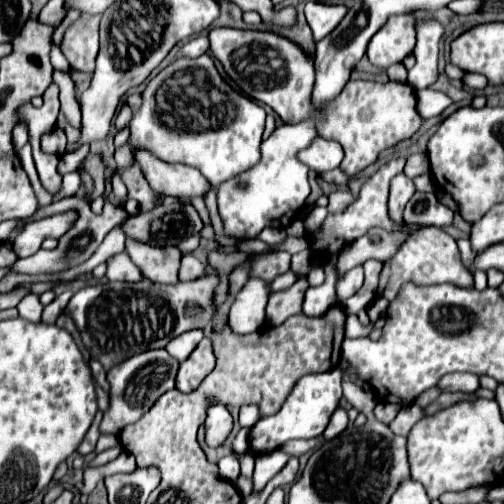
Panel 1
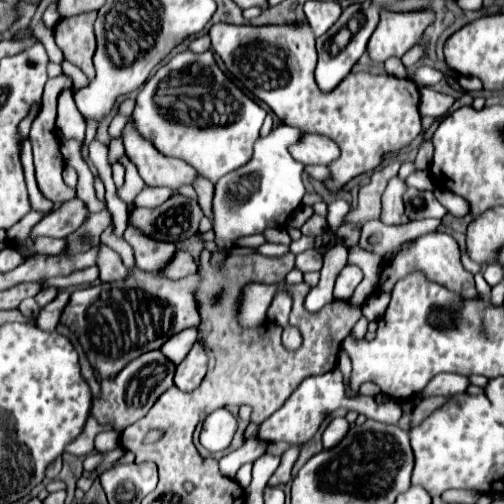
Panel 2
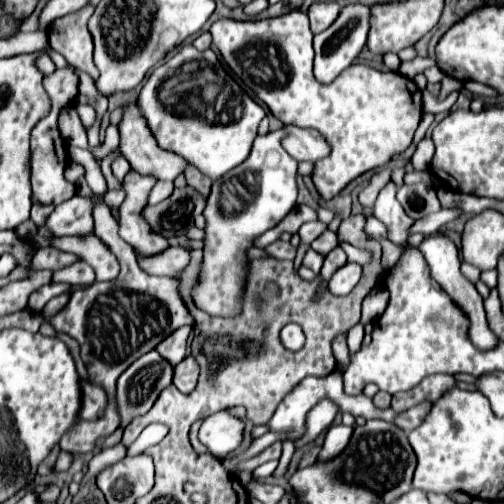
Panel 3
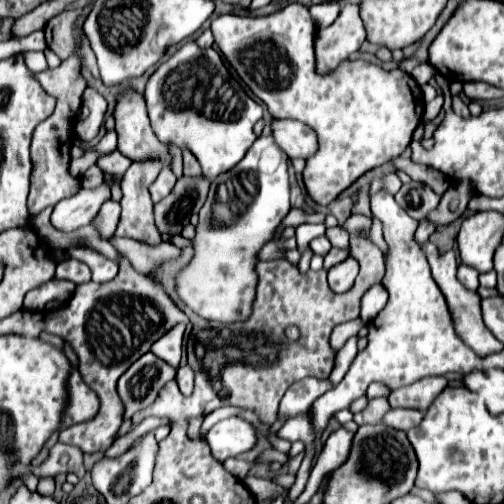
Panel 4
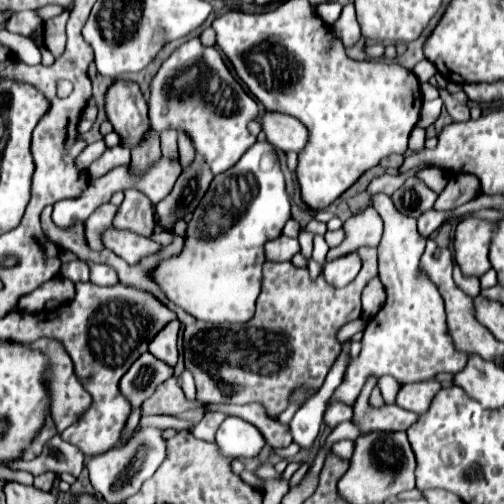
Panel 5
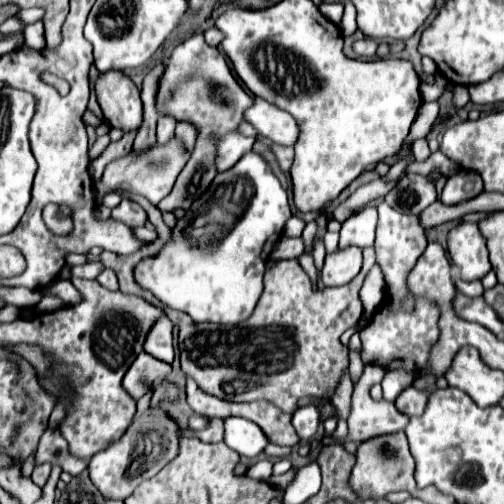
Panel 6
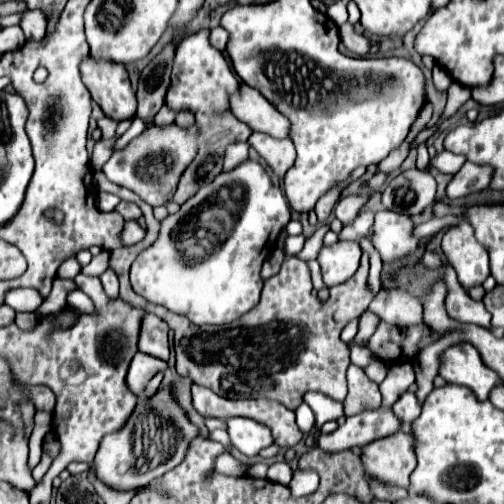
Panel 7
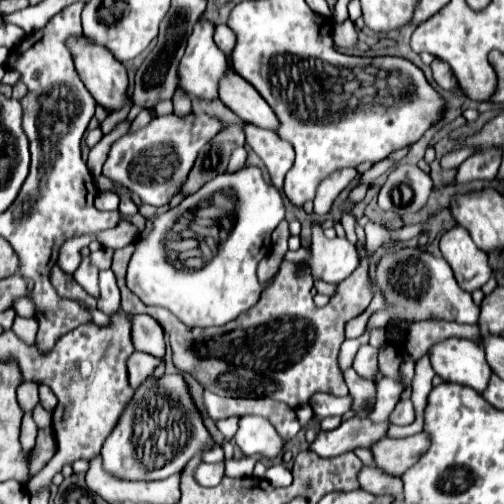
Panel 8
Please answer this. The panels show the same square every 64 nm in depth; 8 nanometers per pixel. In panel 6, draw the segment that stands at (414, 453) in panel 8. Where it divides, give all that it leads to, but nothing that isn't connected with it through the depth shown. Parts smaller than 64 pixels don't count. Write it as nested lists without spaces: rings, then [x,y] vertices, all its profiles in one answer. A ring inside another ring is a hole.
[[[404,432],[396,434],[386,434],[378,438],[370,438],[358,446],[356,452],[356,466],[350,476],[352,488],[358,492],[360,498],[370,498],[374,496],[384,498],[388,492],[398,492],[398,490],[416,490],[414,484],[414,458],[408,450],[408,440]]]

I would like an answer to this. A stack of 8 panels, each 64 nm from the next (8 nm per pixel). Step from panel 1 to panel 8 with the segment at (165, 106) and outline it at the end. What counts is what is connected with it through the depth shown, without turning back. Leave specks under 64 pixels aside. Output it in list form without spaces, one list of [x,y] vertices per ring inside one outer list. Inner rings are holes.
[[[200,18],[194,26],[192,36],[188,38],[188,48],[178,68],[178,84],[190,96],[204,100],[218,98],[218,82],[228,68],[226,56],[214,44],[212,36],[214,24],[206,18]],[[236,148],[236,150],[232,152],[230,164],[228,164],[228,172],[240,170],[240,168],[244,166],[244,162],[246,162],[246,150],[244,150],[244,148]]]

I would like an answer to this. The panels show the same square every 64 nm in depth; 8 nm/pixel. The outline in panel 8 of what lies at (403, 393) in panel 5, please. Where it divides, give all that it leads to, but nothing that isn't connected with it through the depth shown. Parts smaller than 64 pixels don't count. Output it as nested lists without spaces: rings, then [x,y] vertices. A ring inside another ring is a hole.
[[[400,400],[396,404],[396,408],[390,414],[390,424],[398,424],[398,426],[406,426],[414,422],[414,406],[410,400]]]

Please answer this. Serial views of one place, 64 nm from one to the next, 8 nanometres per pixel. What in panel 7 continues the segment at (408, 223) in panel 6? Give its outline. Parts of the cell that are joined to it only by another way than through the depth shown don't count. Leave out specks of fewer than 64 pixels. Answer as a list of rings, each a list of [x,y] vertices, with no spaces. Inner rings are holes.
[[[380,210],[374,222],[374,238],[372,244],[380,252],[382,262],[392,264],[408,254],[412,254],[420,240],[412,236],[412,220],[406,214],[396,214],[390,210]]]

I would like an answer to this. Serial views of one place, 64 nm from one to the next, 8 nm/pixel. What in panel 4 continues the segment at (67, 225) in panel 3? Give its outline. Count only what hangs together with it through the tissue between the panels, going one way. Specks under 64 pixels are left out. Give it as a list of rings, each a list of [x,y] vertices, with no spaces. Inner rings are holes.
[[[104,180],[98,188],[82,188],[78,194],[70,196],[70,198],[64,198],[60,200],[56,206],[54,206],[54,212],[52,212],[52,224],[62,230],[62,232],[74,232],[78,230],[80,226],[88,226],[92,222],[92,218],[96,216],[96,212],[100,210],[100,206],[110,198],[110,182]]]

